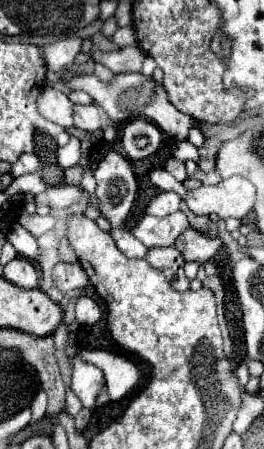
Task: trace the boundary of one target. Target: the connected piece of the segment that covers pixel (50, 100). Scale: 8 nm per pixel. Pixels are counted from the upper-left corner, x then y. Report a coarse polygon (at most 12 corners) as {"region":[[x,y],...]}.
{"region":[[45,87],[41,115],[65,129],[73,127],[73,103],[63,91]]}

